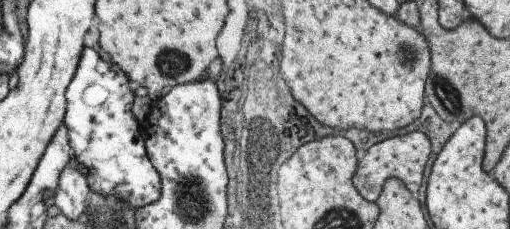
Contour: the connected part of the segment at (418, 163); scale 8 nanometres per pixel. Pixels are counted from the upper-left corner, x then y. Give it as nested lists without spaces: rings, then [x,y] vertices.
[[[413,131],[393,138],[385,139],[365,152],[365,156],[357,161],[357,168],[353,174],[355,190],[369,202],[376,202],[381,192],[383,182],[388,178],[398,178],[407,187],[410,193],[416,194],[421,184],[423,169],[429,158],[429,139],[421,132]]]

